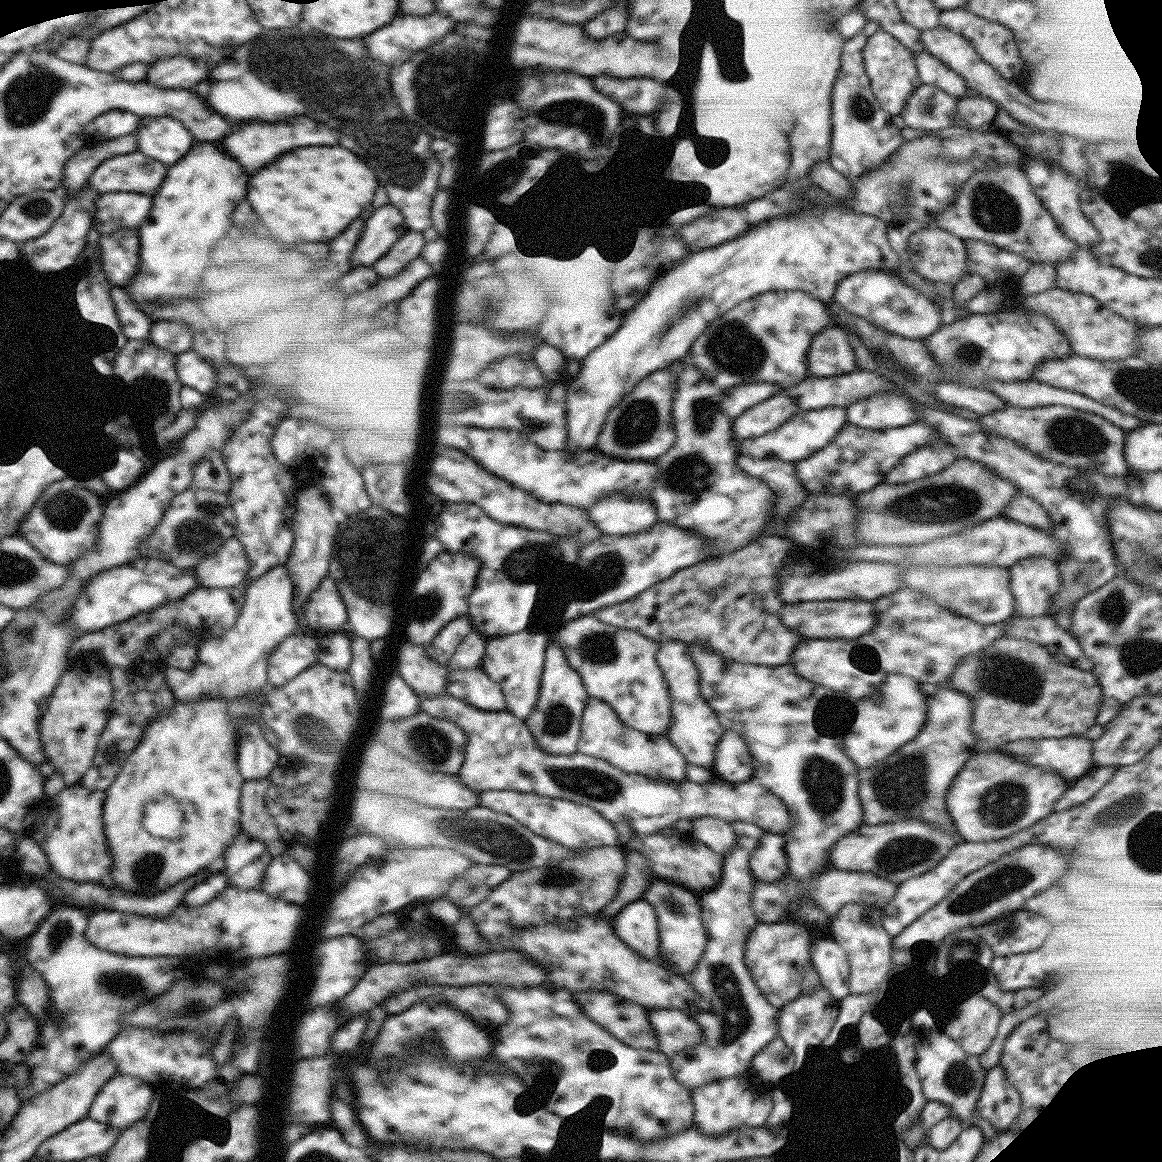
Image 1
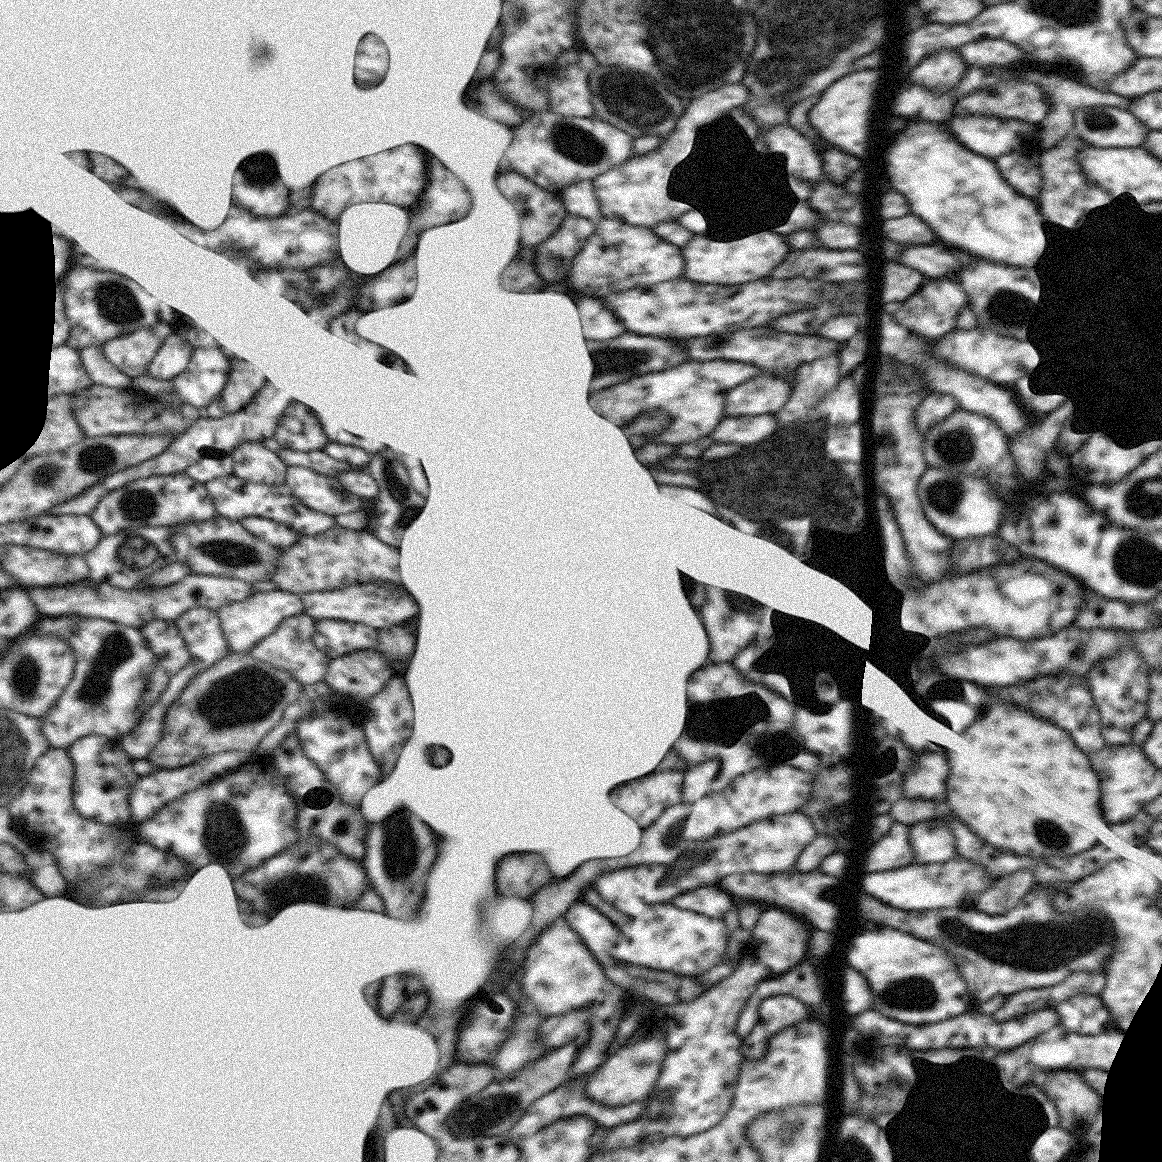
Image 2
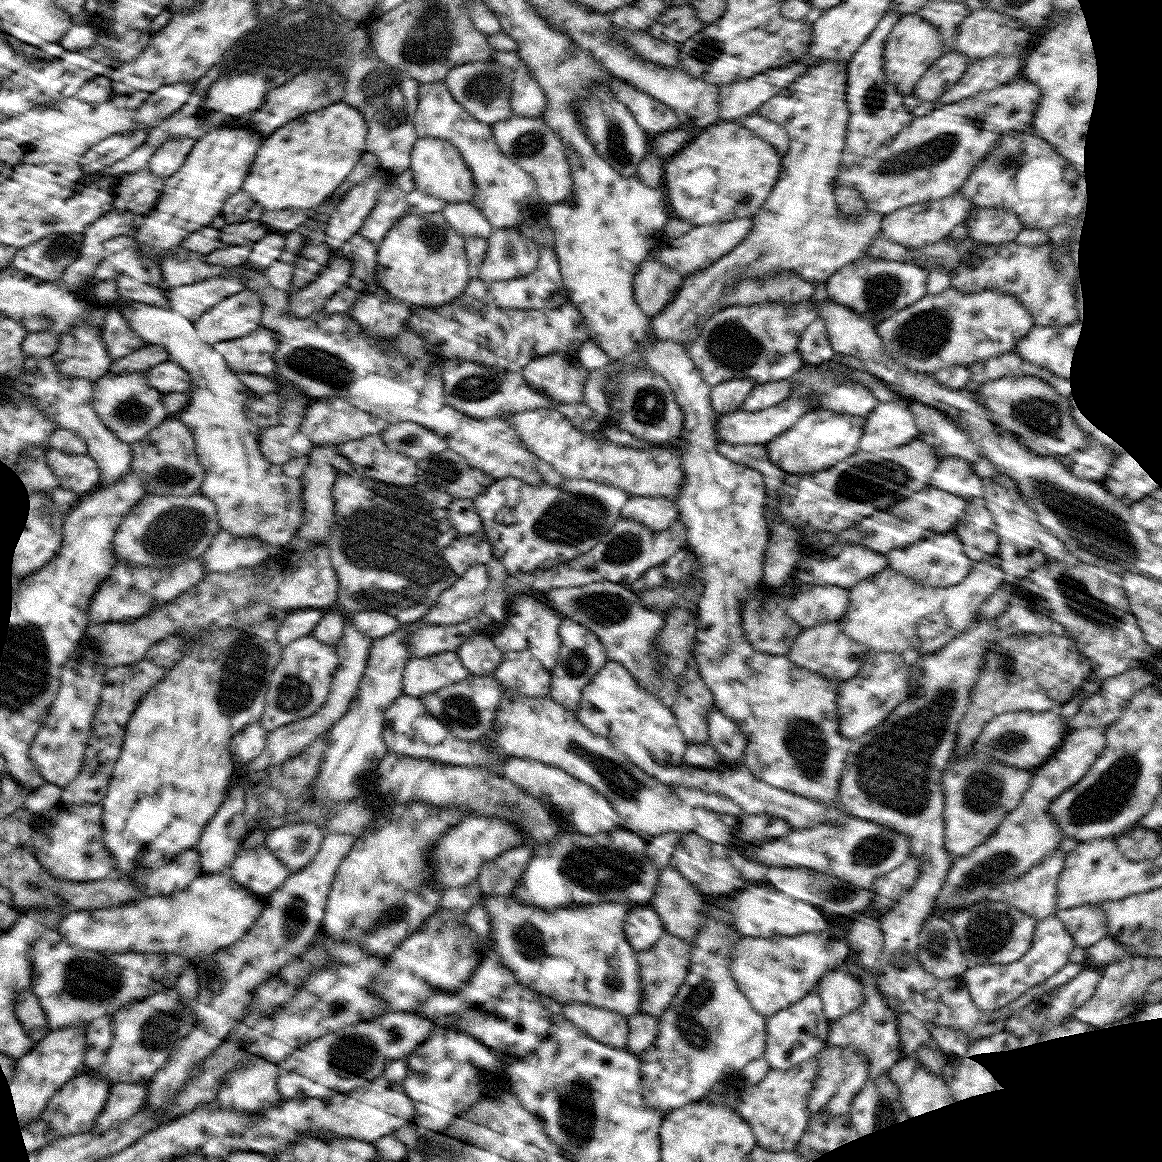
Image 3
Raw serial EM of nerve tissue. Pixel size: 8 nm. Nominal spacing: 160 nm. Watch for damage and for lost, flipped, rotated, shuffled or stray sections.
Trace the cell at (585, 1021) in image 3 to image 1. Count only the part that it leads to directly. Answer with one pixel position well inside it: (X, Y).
(624, 1019)

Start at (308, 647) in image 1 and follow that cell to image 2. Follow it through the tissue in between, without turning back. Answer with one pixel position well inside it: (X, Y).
(1022, 602)

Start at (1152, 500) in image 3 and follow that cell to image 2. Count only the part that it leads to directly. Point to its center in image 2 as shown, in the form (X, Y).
(134, 609)

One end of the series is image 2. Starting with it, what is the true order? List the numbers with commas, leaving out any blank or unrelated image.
2, 1, 3

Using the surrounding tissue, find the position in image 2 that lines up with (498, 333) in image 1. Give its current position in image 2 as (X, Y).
(595, 297)

